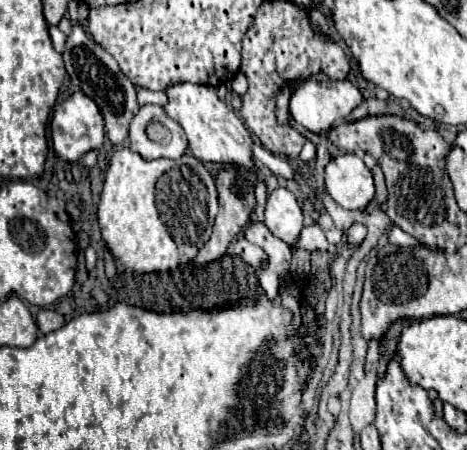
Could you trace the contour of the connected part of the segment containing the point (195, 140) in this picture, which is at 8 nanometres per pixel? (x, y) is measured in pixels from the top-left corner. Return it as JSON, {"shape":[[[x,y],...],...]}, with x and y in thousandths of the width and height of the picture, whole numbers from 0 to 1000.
{"shape":[[[383,184],[358,193],[362,229],[353,233],[353,251],[383,269],[383,278],[400,296],[409,340],[430,358],[452,362],[486,362],[486,367],[516,367],[533,380],[546,380],[542,358],[542,309],[520,278],[520,269],[503,256],[499,238],[486,238],[448,189],[413,189],[413,184]]]}

